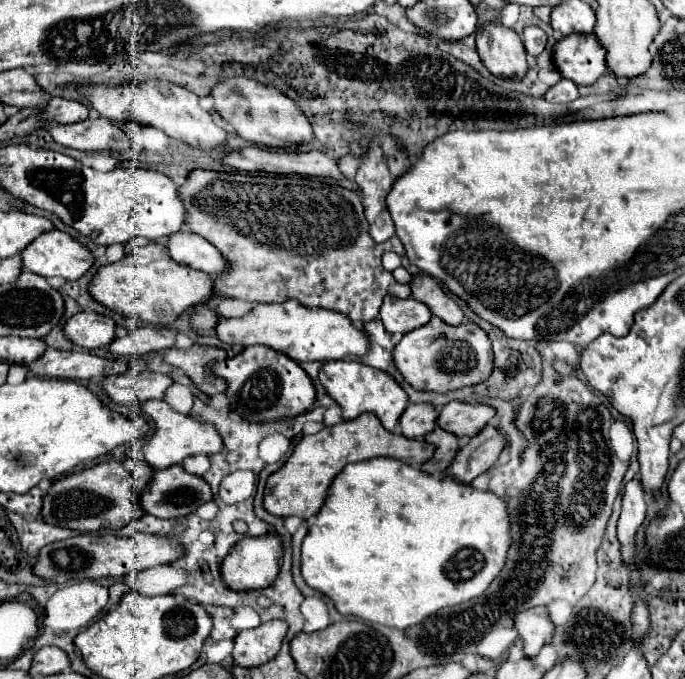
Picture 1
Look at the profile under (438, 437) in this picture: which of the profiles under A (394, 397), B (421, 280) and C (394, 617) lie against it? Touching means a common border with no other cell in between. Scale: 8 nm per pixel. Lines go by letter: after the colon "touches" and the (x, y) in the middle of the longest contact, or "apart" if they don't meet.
A: apart
B: apart
C: touches (431, 473)

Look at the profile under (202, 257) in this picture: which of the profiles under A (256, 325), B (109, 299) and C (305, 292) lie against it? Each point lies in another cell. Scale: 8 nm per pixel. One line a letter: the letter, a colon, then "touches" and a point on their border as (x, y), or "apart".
A: apart
B: touches (184, 264)
C: touches (214, 247)

